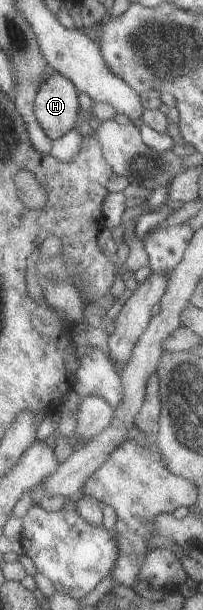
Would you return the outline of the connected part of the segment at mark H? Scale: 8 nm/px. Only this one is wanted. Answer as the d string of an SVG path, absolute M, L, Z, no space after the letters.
M51 72L36 90L32 115L51 140L62 137L74 128L78 119L76 88L59 73Z

